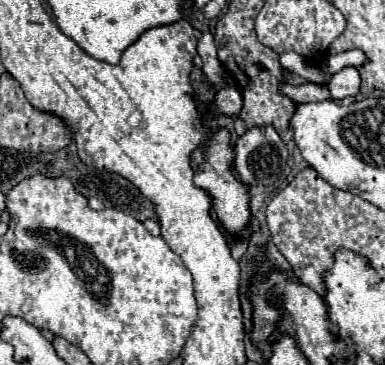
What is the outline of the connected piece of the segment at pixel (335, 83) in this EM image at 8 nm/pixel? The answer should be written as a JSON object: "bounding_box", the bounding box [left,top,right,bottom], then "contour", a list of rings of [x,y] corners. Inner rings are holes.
{"bounding_box":[327,67,361,99],"contour":[[[345,67],[339,73],[331,75],[327,87],[333,99],[345,99],[351,95],[359,93],[359,85],[361,85],[361,77],[357,67]]]}

